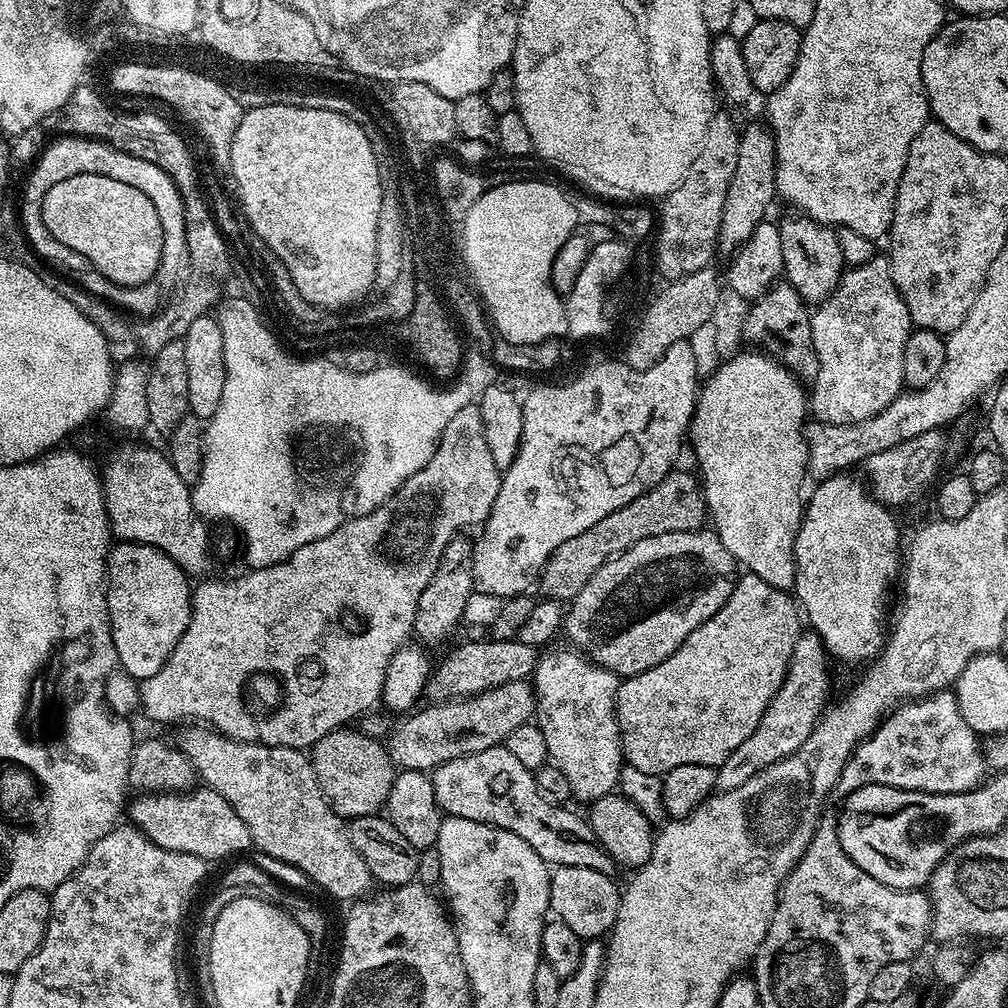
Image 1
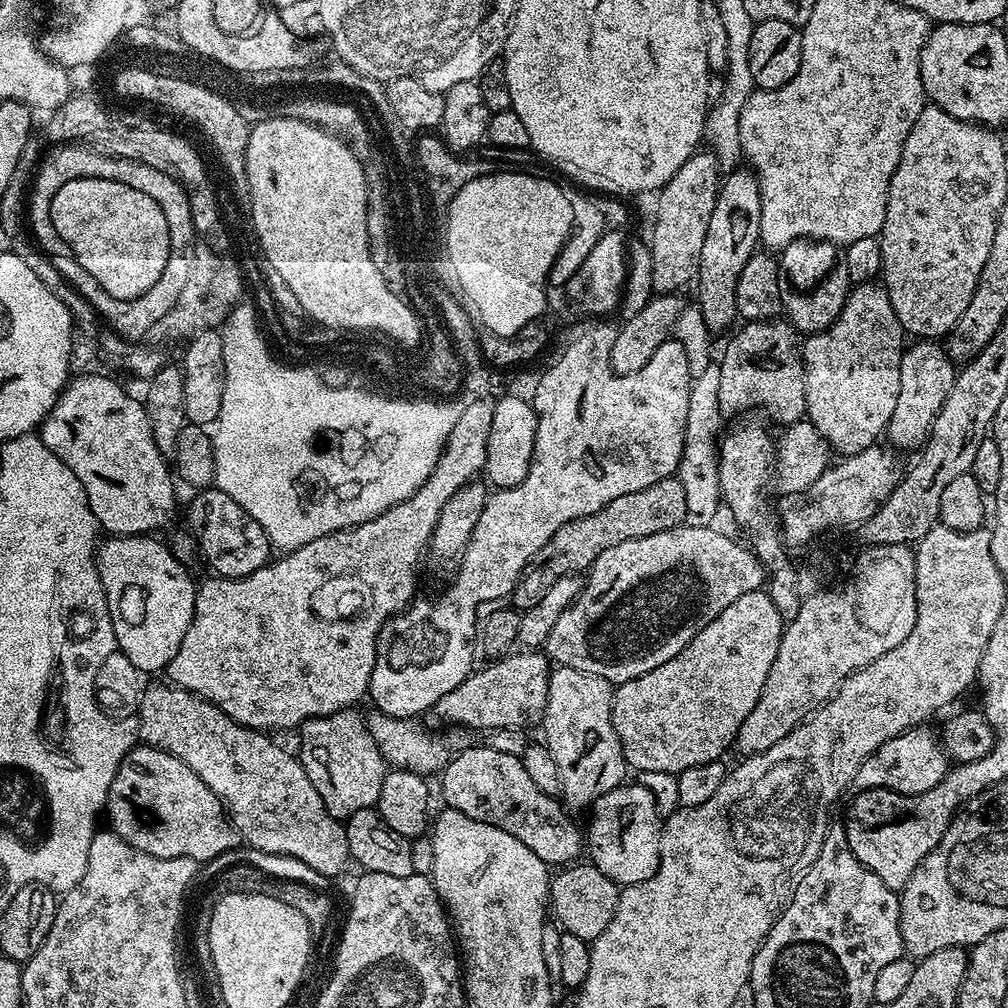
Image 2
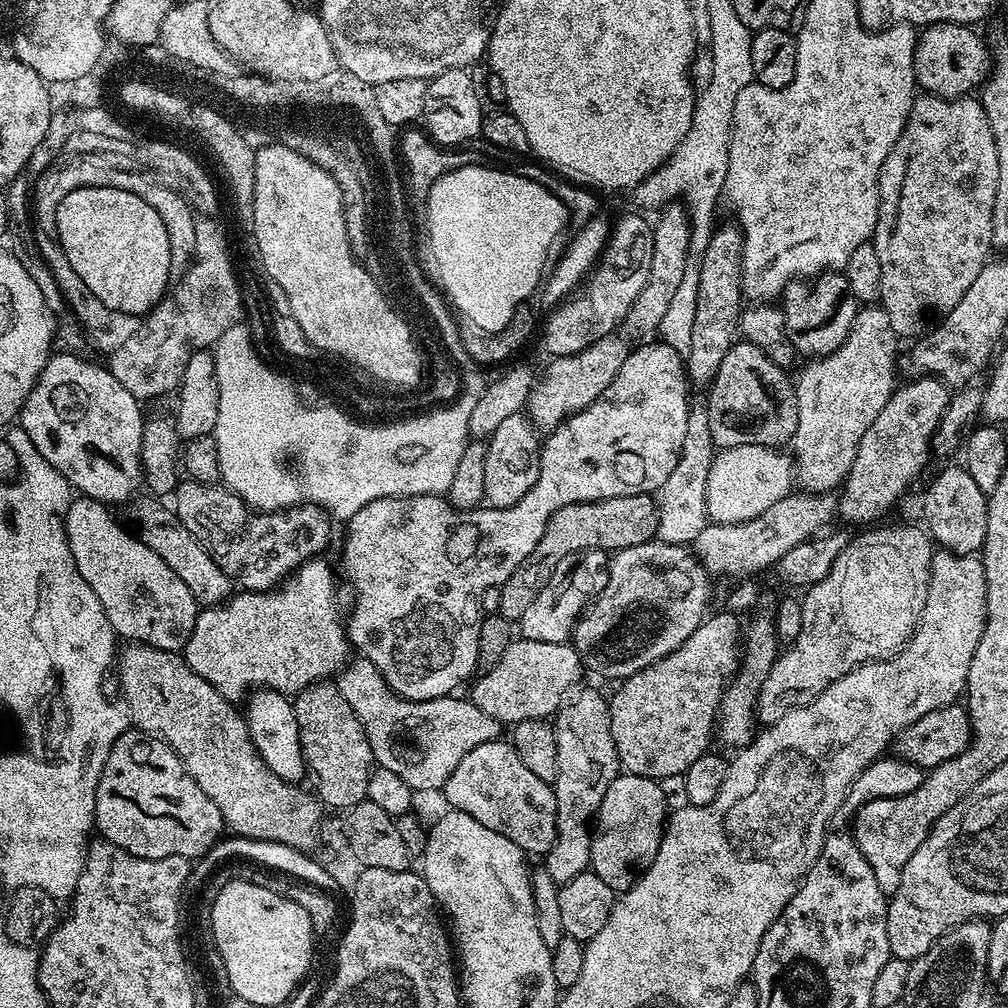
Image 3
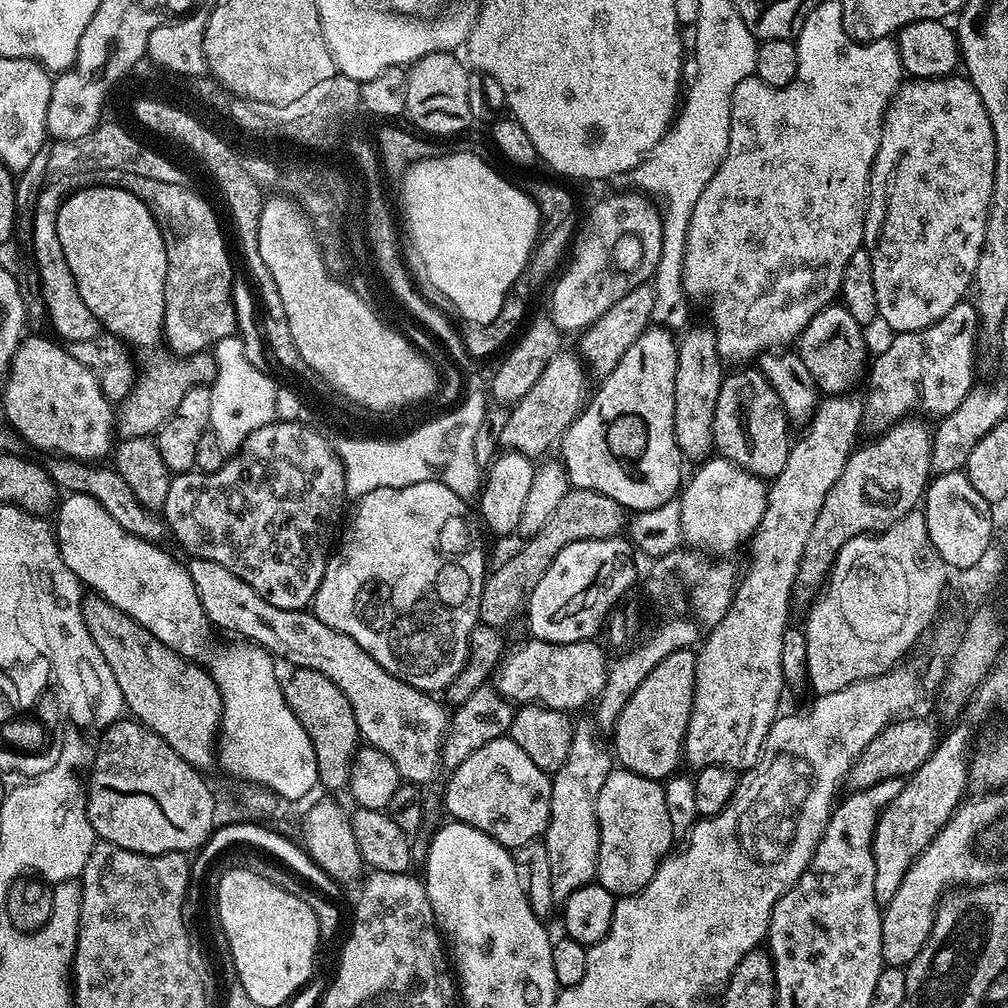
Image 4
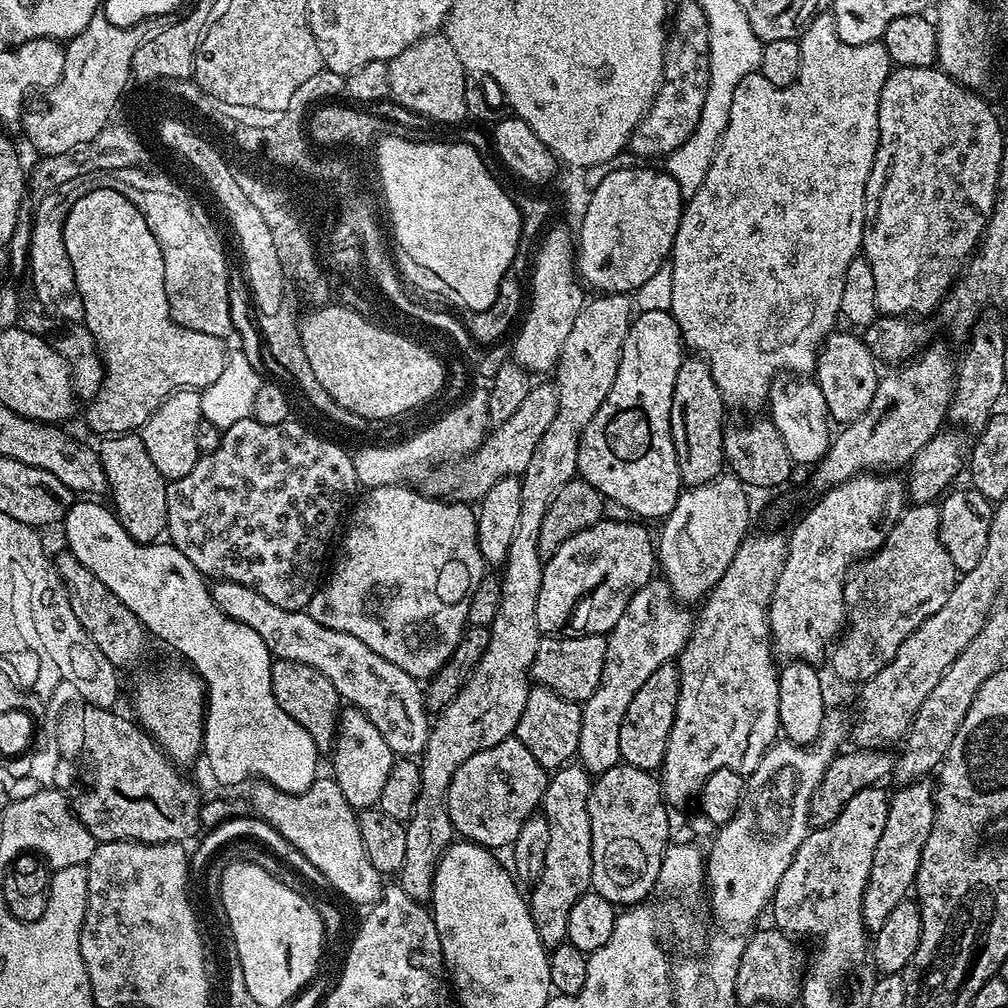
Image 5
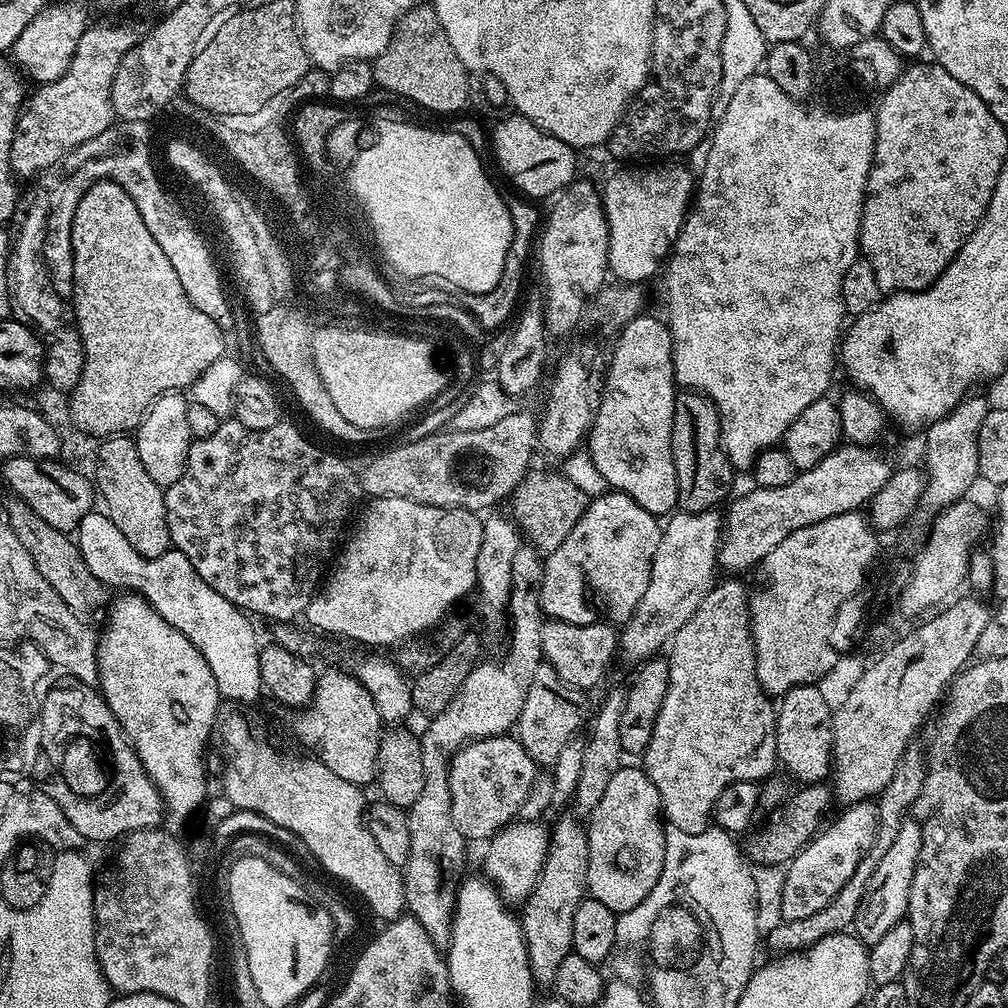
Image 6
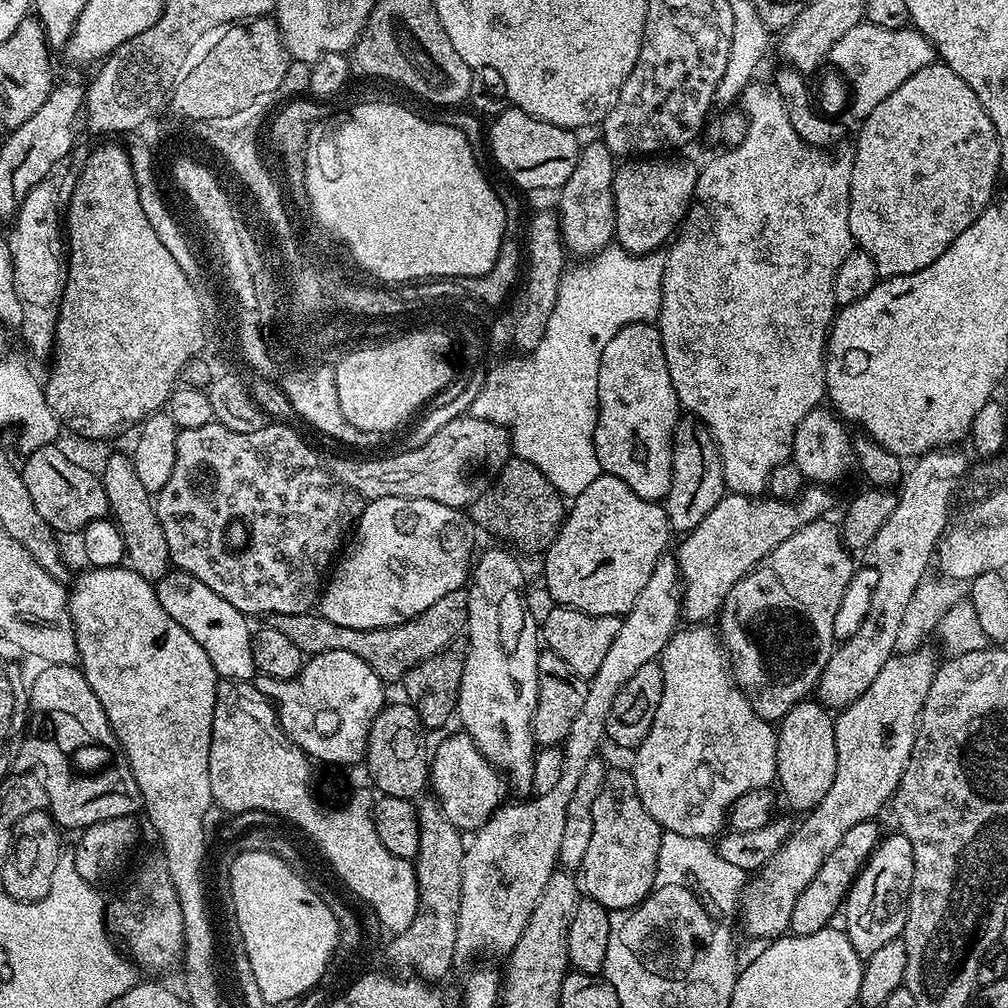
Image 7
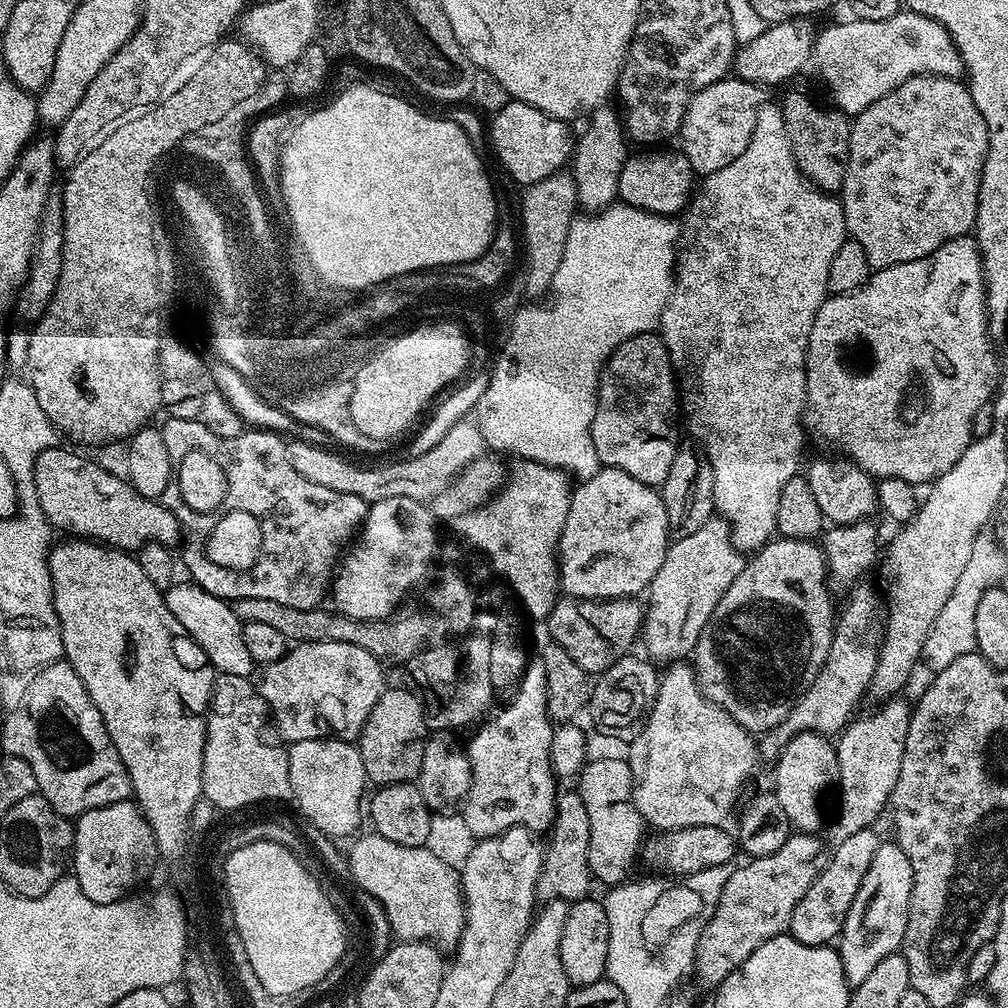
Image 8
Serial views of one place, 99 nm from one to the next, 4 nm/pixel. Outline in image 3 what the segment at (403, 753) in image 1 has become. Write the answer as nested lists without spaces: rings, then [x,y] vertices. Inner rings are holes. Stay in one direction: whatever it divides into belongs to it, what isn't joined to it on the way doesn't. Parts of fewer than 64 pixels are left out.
[[[516,638],[506,654],[502,654],[498,666],[480,674],[484,676],[475,677],[476,685],[470,699],[474,706],[504,726],[515,726],[527,720],[548,720],[560,711],[583,672],[586,672],[586,665],[572,642],[534,642]]]

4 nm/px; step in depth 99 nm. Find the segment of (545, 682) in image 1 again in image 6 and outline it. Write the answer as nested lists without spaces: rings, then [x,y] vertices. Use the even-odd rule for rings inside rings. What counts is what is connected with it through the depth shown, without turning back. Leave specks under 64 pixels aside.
[[[569,814],[569,816],[562,817],[556,825],[551,825],[548,853],[546,854],[544,868],[540,871],[540,877],[534,886],[534,890],[522,904],[524,916],[522,912],[520,925],[524,931],[524,941],[526,942],[526,950],[528,951],[528,961],[530,962],[532,978],[536,981],[537,985],[555,985],[558,966],[562,962],[562,958],[566,958],[566,954],[572,951],[574,910],[586,899],[586,889],[588,887],[588,883],[586,882],[587,869],[588,830],[575,815]]]

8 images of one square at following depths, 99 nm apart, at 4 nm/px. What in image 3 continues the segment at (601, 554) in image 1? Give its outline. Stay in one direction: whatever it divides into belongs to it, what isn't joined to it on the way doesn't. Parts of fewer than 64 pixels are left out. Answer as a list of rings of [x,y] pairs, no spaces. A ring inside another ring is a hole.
[[[651,495],[619,496],[598,502],[562,506],[562,510],[558,510],[549,518],[544,537],[538,542],[538,546],[534,546],[526,562],[522,562],[518,570],[510,574],[507,582],[500,585],[499,615],[505,616],[507,620],[519,622],[522,614],[526,614],[530,602],[534,602],[534,598],[538,598],[546,582],[550,582],[550,574],[554,574],[558,562],[562,562],[566,557],[574,555],[575,552],[590,550],[612,554],[621,548],[655,541],[658,522],[658,504]]]

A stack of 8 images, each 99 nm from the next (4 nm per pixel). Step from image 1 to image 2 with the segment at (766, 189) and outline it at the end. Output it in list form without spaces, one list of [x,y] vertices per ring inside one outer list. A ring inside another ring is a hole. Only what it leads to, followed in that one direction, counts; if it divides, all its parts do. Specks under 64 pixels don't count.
[[[737,166],[721,179],[714,202],[714,214],[710,214],[710,226],[706,226],[706,238],[702,242],[698,307],[709,333],[717,334],[728,327],[731,329],[731,324],[737,323],[738,278],[746,262],[750,262],[750,258],[758,251],[761,222],[762,194],[756,173],[751,167]]]

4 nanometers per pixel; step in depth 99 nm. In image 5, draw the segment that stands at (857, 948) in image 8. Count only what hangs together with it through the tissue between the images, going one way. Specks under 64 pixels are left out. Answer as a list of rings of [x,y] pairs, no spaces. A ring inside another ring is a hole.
[[[927,779],[916,780],[913,784],[900,786],[891,793],[888,802],[886,830],[882,830],[882,838],[878,838],[878,846],[874,850],[874,862],[870,866],[870,878],[866,882],[866,890],[862,898],[862,918],[864,927],[874,934],[886,922],[890,910],[898,906],[913,891],[918,874],[918,866],[922,858],[922,850],[926,846],[926,838],[930,838],[930,830],[936,817],[934,788]]]

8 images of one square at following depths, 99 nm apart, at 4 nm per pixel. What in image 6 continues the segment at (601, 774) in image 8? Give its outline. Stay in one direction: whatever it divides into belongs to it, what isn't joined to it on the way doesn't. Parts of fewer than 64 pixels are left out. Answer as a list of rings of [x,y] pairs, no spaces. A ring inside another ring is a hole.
[[[622,766],[610,778],[598,806],[587,817],[588,869],[587,895],[610,906],[614,913],[629,912],[654,890],[662,874],[666,854],[666,821],[660,811],[660,795],[643,767]]]

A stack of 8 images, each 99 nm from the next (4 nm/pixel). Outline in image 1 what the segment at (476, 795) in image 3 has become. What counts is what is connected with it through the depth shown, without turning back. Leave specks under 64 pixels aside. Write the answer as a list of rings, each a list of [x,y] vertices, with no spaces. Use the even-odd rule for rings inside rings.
[[[497,746],[490,750],[482,750],[481,752],[471,752],[469,756],[463,756],[462,758],[454,758],[450,762],[440,764],[431,773],[432,785],[434,786],[434,794],[436,795],[436,801],[440,807],[441,813],[448,816],[457,816],[458,818],[470,818],[474,822],[482,822],[483,824],[493,824],[498,826],[502,830],[510,830],[514,834],[518,834],[518,838],[522,838],[522,842],[526,842],[529,846],[534,846],[534,854],[538,854],[544,860],[544,863],[549,866],[586,866],[590,870],[598,870],[602,874],[612,876],[617,871],[618,865],[616,861],[610,858],[610,854],[605,848],[598,842],[598,838],[594,834],[592,825],[588,823],[587,819],[583,815],[579,816],[576,812],[571,812],[571,807],[562,804],[551,804],[546,802],[546,798],[542,798],[542,794],[538,790],[536,785],[536,778],[533,769],[522,766],[522,762],[518,762],[518,758],[514,758],[514,754],[510,754],[510,750],[506,746]]]

